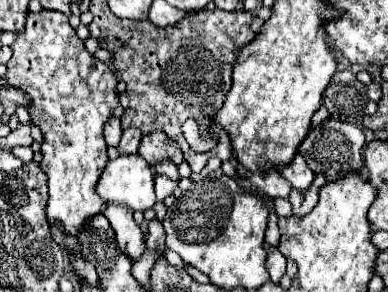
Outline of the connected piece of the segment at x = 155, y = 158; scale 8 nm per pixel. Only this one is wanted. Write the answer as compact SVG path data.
M156 131L152 135L144 135L142 141L140 141L140 147L138 147L138 155L144 157L150 167L154 167L156 163L160 161L174 161L174 163L182 163L182 151L178 149L178 145L168 139L166 135L162 135L162 131Z

